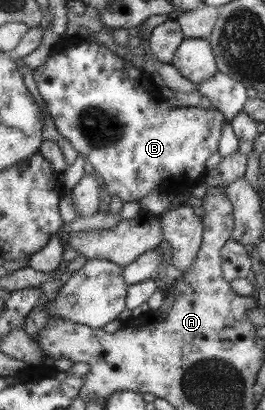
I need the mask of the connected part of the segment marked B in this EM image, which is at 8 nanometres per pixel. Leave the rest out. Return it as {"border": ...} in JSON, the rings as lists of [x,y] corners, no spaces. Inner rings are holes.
{"border":[[[83,42],[83,44],[77,44],[77,46],[73,46],[73,48],[67,46],[67,50],[61,50],[61,52],[57,52],[57,54],[50,52],[50,55],[41,66],[29,73],[29,80],[35,87],[35,93],[39,96],[39,99],[43,100],[43,106],[46,106],[56,131],[69,141],[69,144],[75,148],[78,154],[82,154],[85,157],[85,160],[94,168],[96,176],[101,178],[106,192],[110,196],[117,194],[122,204],[133,201],[139,202],[151,188],[157,188],[157,186],[161,186],[161,184],[177,184],[177,182],[183,184],[183,182],[187,182],[187,180],[197,180],[197,178],[203,174],[203,162],[205,162],[211,154],[217,152],[217,140],[219,140],[221,128],[223,128],[223,124],[225,124],[225,117],[222,115],[222,112],[219,112],[217,109],[204,109],[200,106],[182,108],[172,106],[165,101],[162,95],[159,93],[155,94],[155,90],[153,90],[153,86],[151,86],[151,82],[149,82],[150,78],[141,78],[141,70],[133,68],[131,62],[125,62],[125,60],[117,58],[111,50],[107,50],[107,47],[99,42],[90,42],[89,44]]]}

